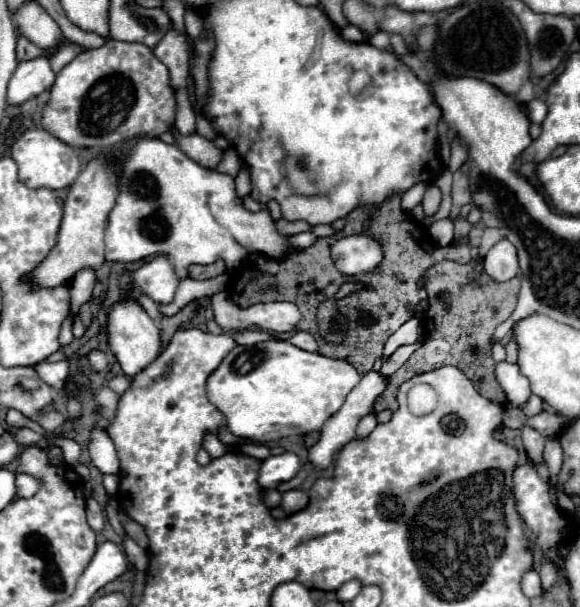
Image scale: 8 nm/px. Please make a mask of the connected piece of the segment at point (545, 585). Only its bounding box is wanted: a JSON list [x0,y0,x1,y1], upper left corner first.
[538,561,558,591]

